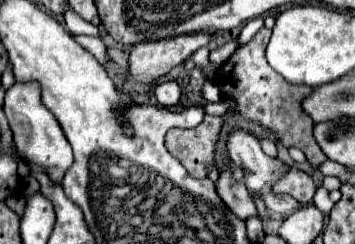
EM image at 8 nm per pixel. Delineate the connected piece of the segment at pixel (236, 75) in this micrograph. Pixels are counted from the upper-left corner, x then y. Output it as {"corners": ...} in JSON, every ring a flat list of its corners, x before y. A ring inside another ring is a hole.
{"corners":[[261,28,249,44,239,46,231,54,231,58,217,70,215,84,221,88,223,98,235,98,237,100,235,110,239,114,243,114,245,118,249,118,253,122,259,122,265,128,269,128,273,134,277,134,279,142,285,148,295,146,295,148,303,150,309,164,313,168,319,168,319,164,325,160,325,154,321,152,321,148,317,146,317,142,313,138,313,120,309,120,309,116,305,116,305,112,301,112,301,100,305,96,309,96,309,92,313,92,313,88,289,84,285,78,281,78,267,64,265,46,269,42,269,36,271,36,271,30]]}

